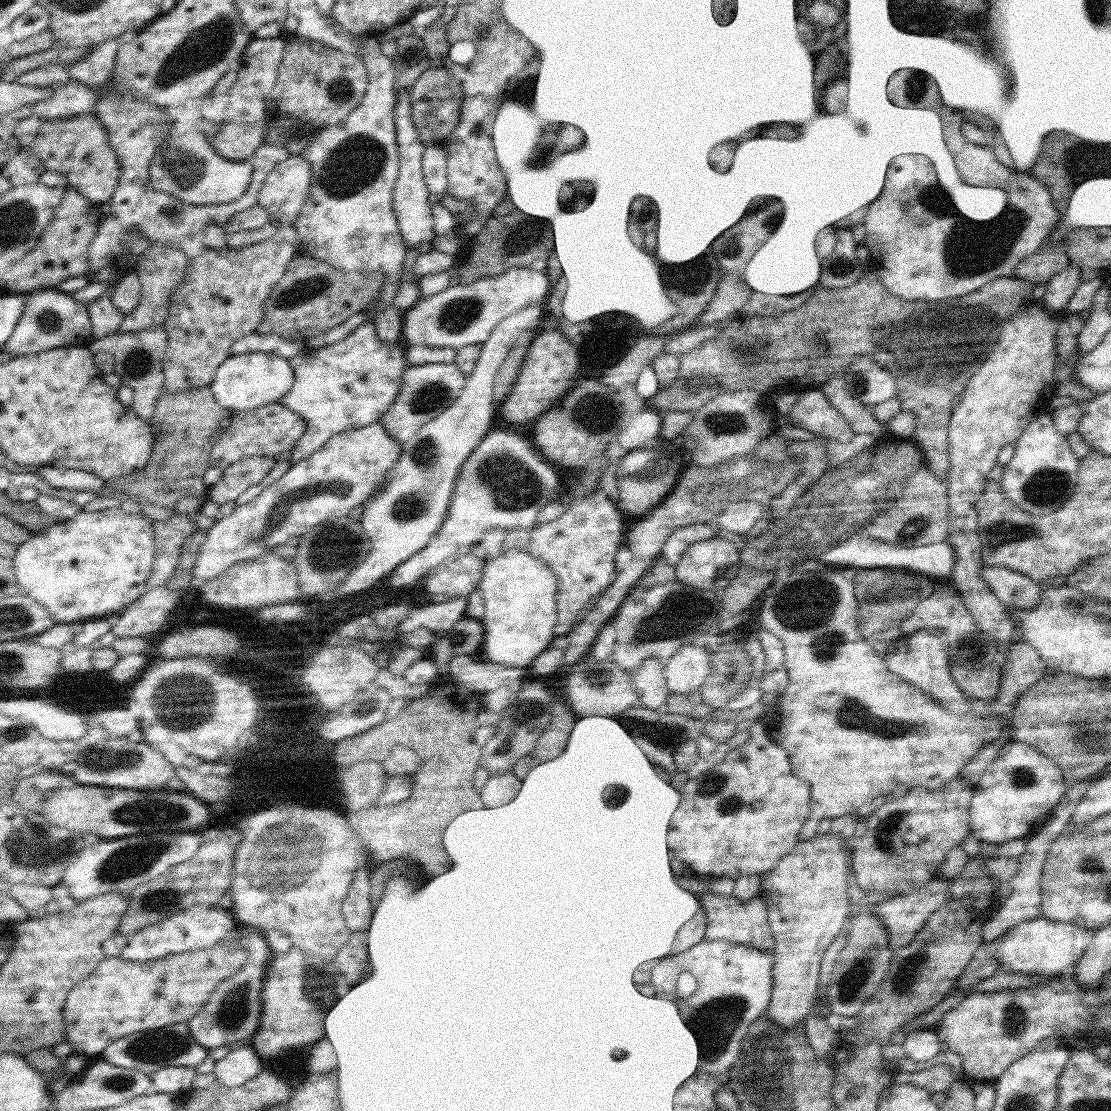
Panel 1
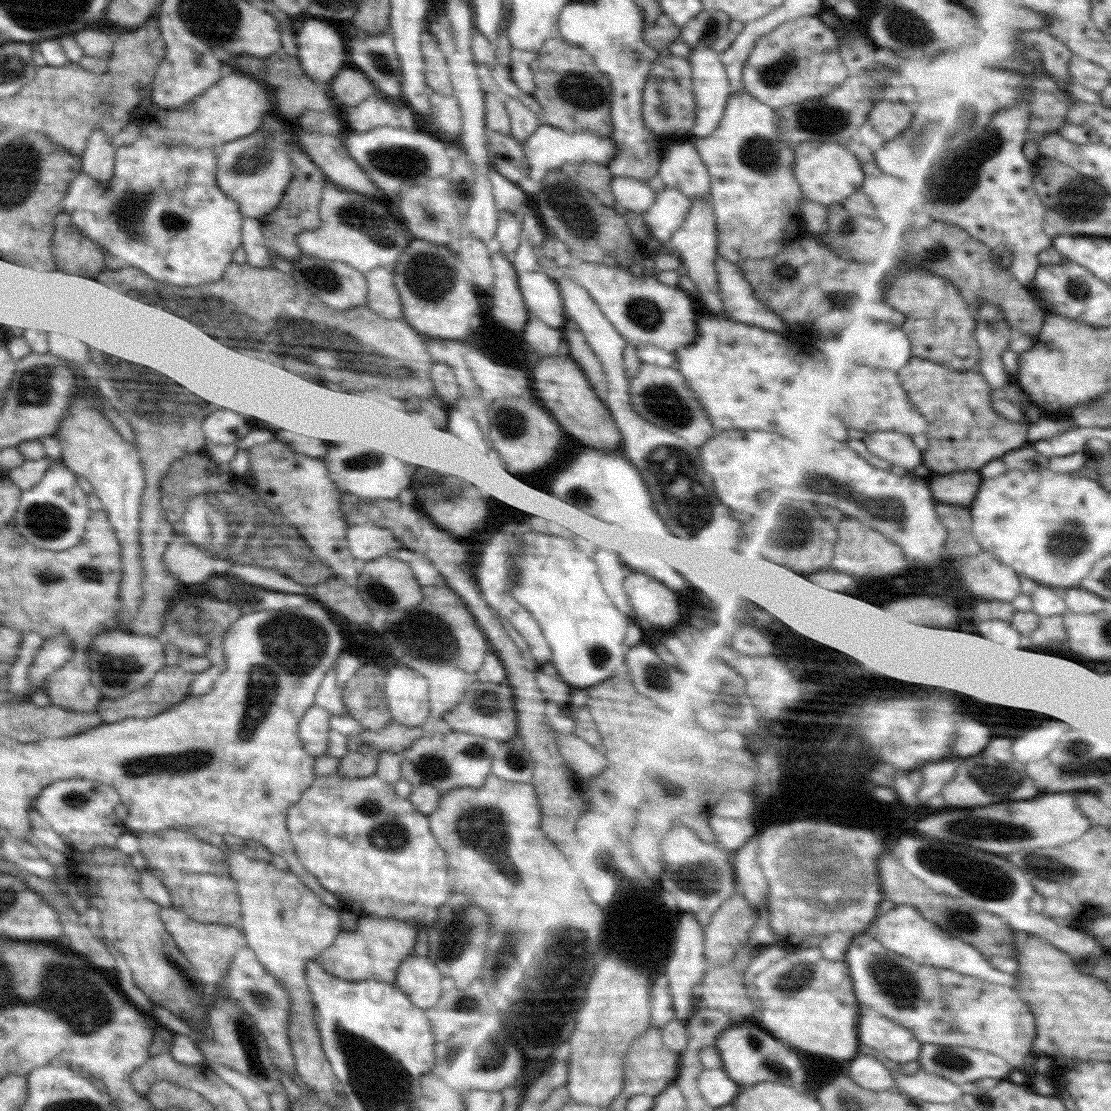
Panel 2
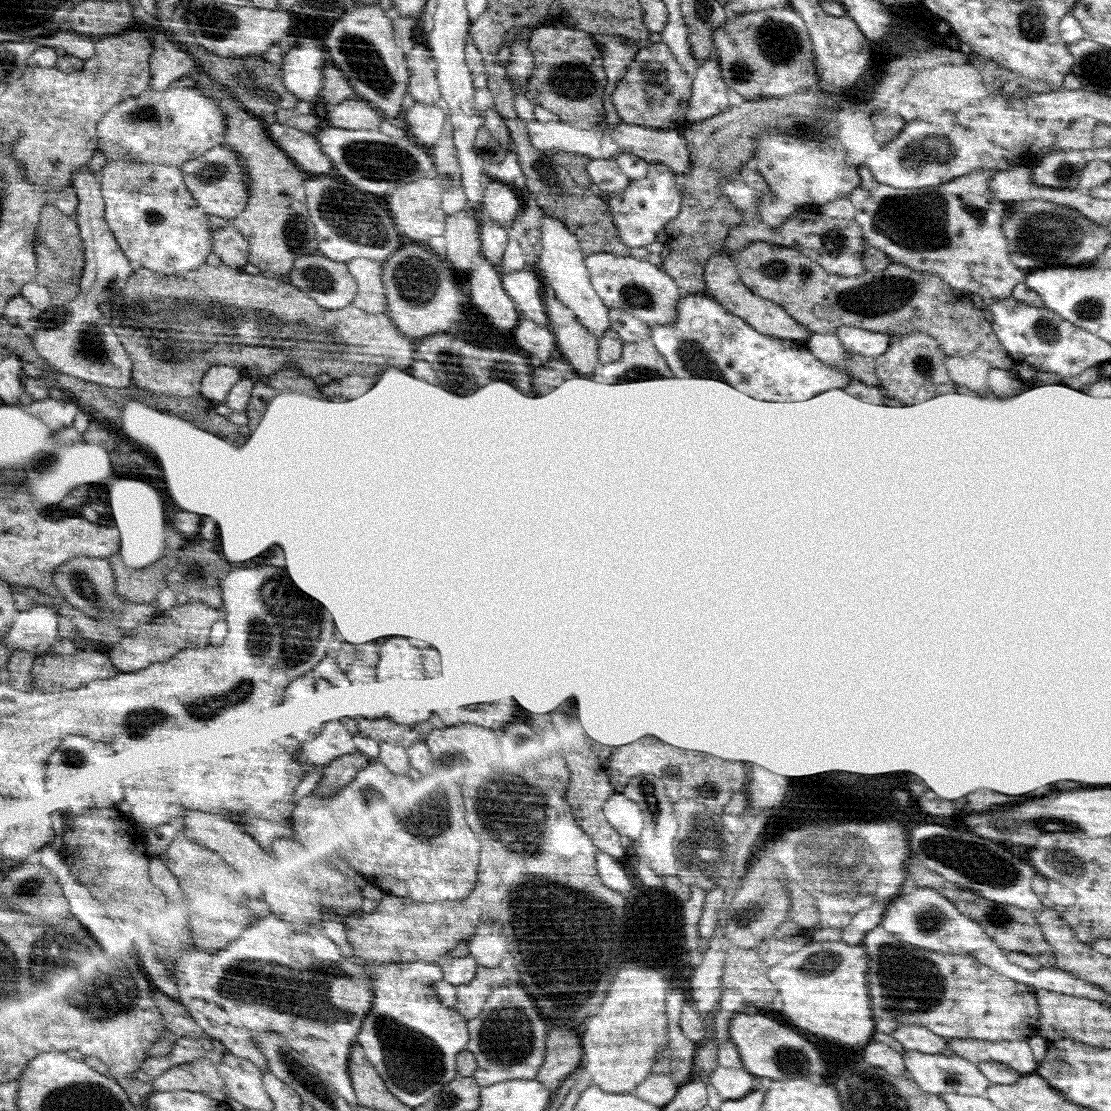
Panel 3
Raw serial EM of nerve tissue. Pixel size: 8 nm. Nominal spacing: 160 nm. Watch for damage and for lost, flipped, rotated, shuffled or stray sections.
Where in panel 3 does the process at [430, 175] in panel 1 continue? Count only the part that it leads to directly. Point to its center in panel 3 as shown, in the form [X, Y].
[725, 285]

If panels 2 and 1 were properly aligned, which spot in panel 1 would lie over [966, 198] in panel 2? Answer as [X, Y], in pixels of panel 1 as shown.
[161, 239]

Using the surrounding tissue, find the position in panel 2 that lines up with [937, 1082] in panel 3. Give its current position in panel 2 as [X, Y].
[923, 1090]

